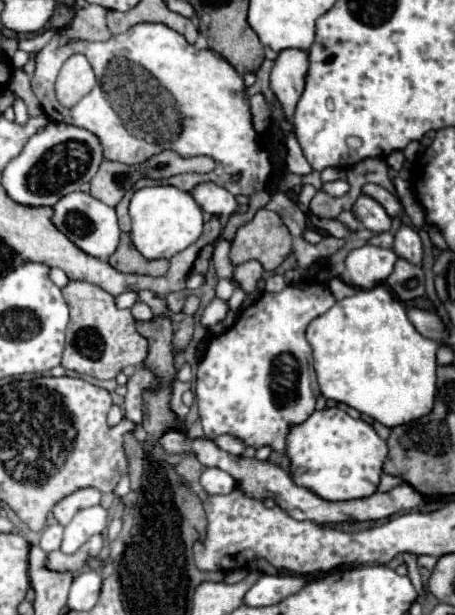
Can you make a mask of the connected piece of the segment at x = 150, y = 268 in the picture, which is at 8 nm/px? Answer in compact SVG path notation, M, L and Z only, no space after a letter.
M122 234L116 252L108 258L108 264L124 274L148 274L162 276L168 270L168 260L148 260L130 242L128 234Z

